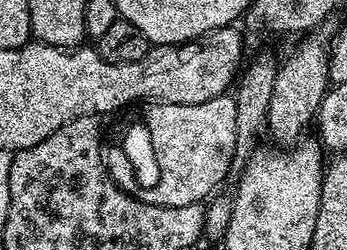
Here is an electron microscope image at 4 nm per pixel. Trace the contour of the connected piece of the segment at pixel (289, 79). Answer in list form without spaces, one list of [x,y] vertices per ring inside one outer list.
[[[322,32],[307,34],[293,57],[286,61],[284,59],[279,64],[270,99],[266,129],[278,142],[284,144],[281,146],[288,147],[295,144],[306,133],[304,132],[306,127],[313,124],[319,105],[330,87],[331,38]]]

